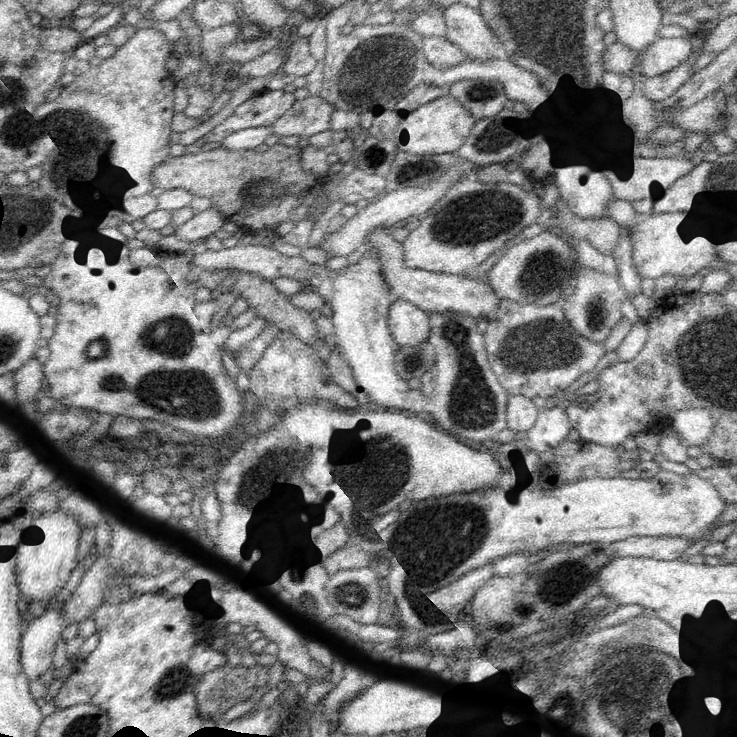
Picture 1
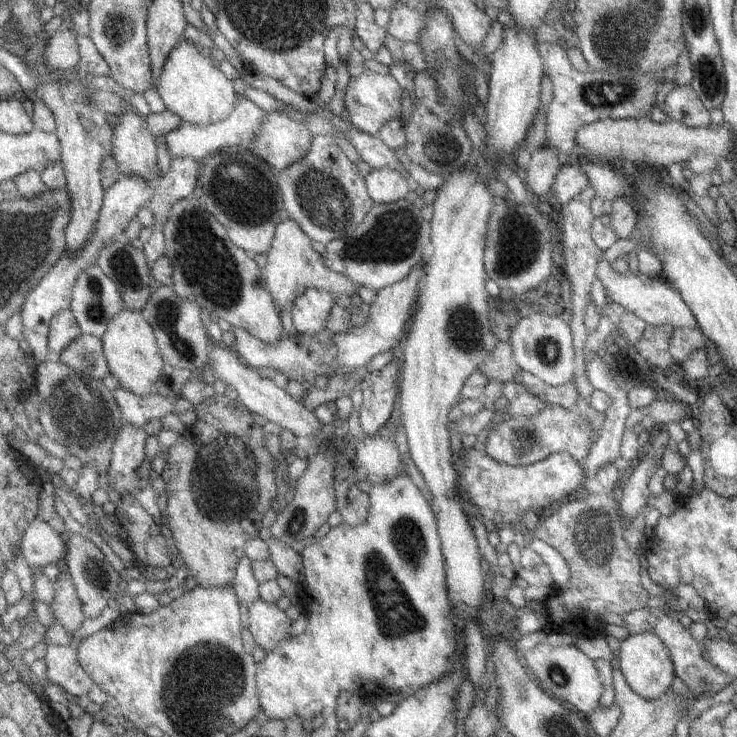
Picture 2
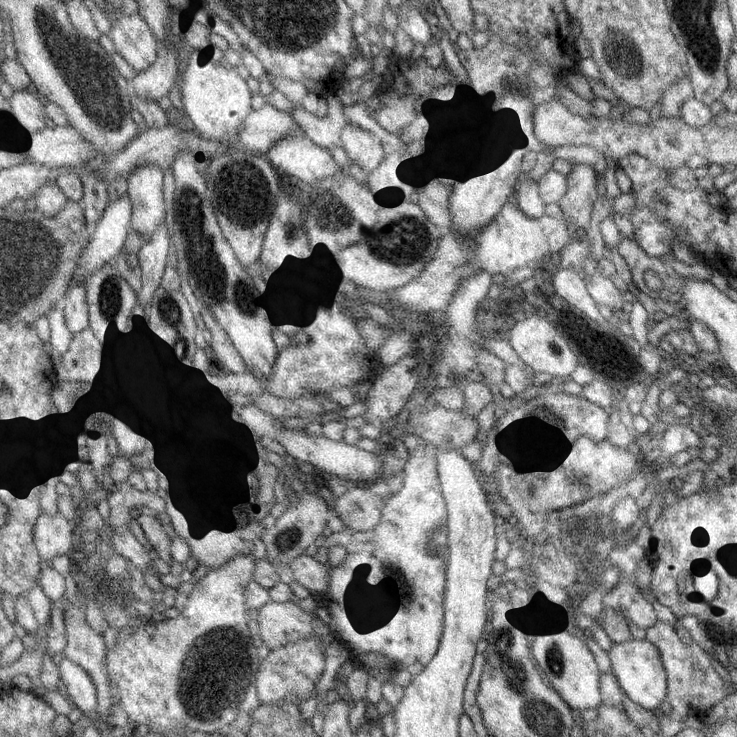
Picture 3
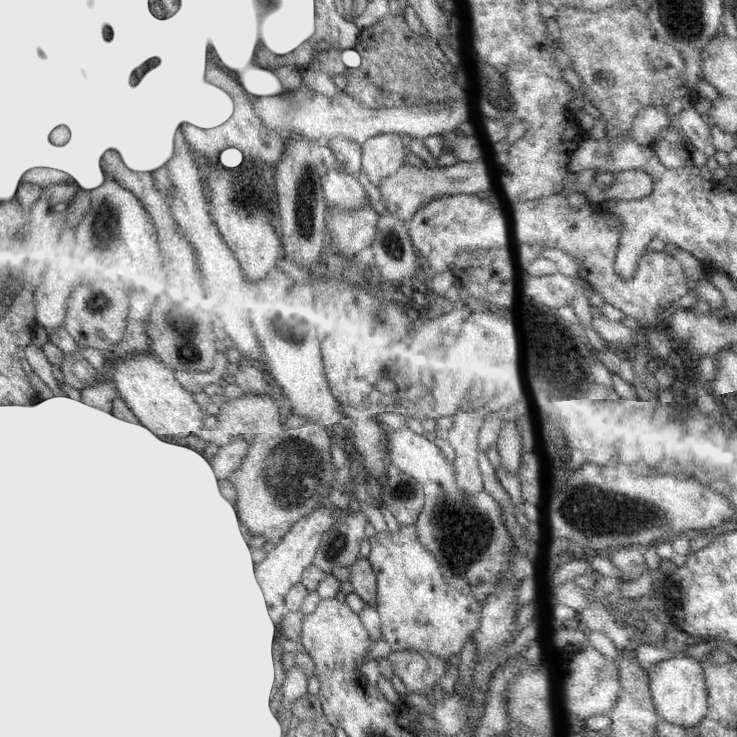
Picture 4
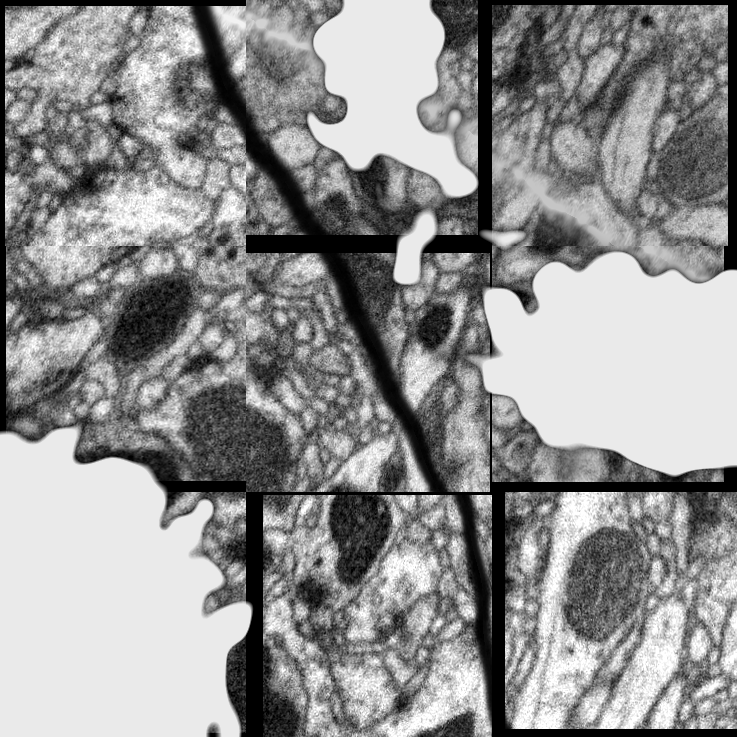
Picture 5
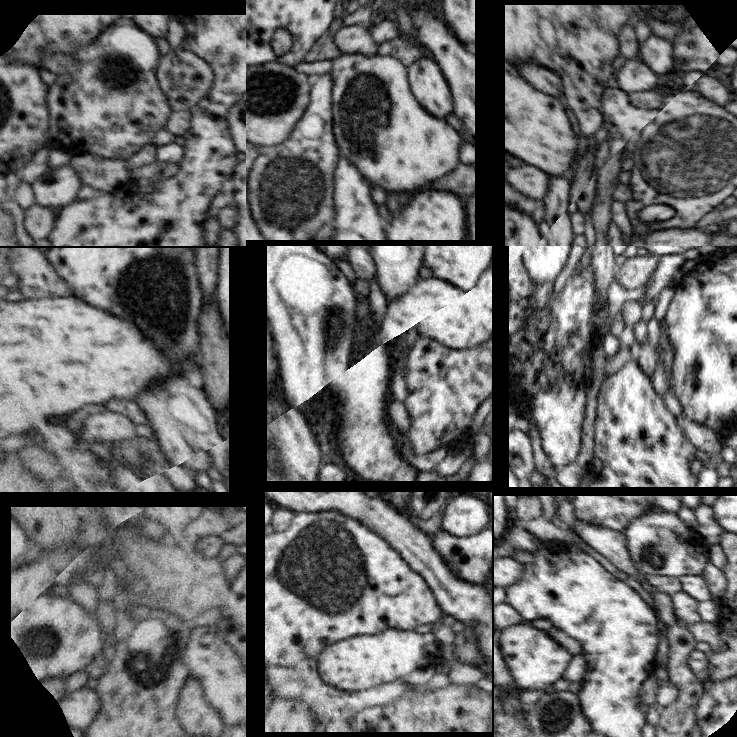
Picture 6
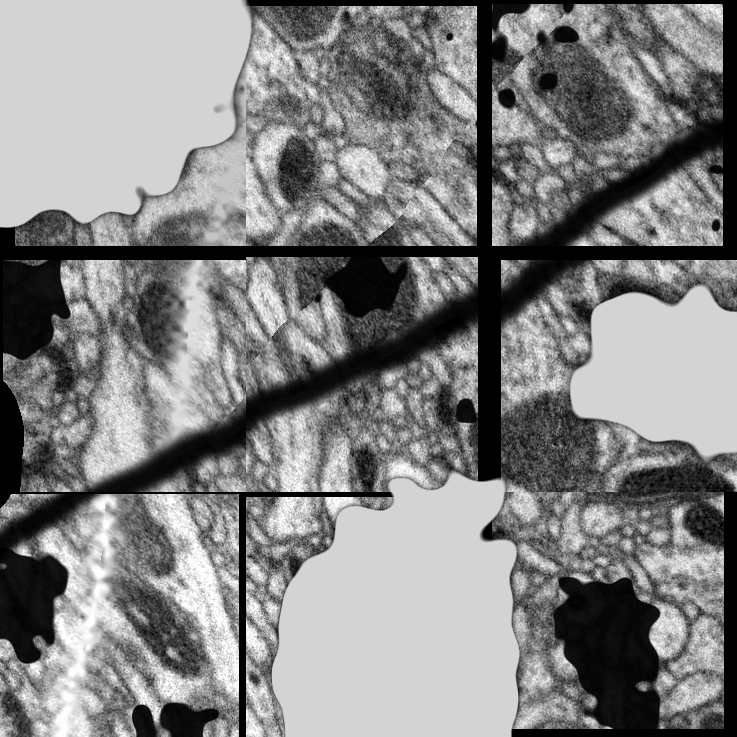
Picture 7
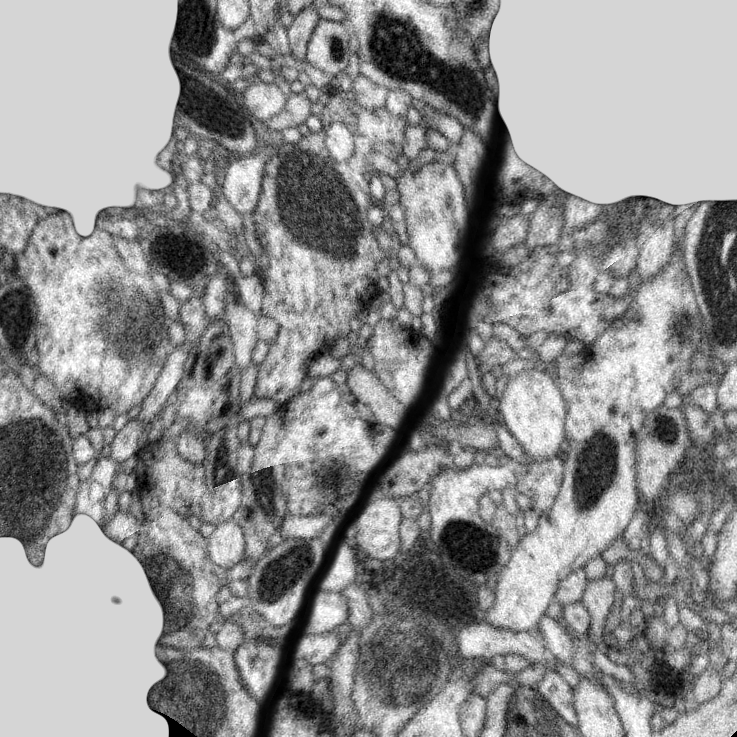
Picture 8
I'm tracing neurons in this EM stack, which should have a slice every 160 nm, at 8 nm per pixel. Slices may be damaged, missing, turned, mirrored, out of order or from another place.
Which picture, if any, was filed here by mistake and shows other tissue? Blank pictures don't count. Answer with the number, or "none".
6

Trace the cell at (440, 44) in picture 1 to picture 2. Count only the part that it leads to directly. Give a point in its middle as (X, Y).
(65, 329)

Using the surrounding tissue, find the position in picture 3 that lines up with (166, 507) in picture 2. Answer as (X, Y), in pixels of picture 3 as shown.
(163, 513)

